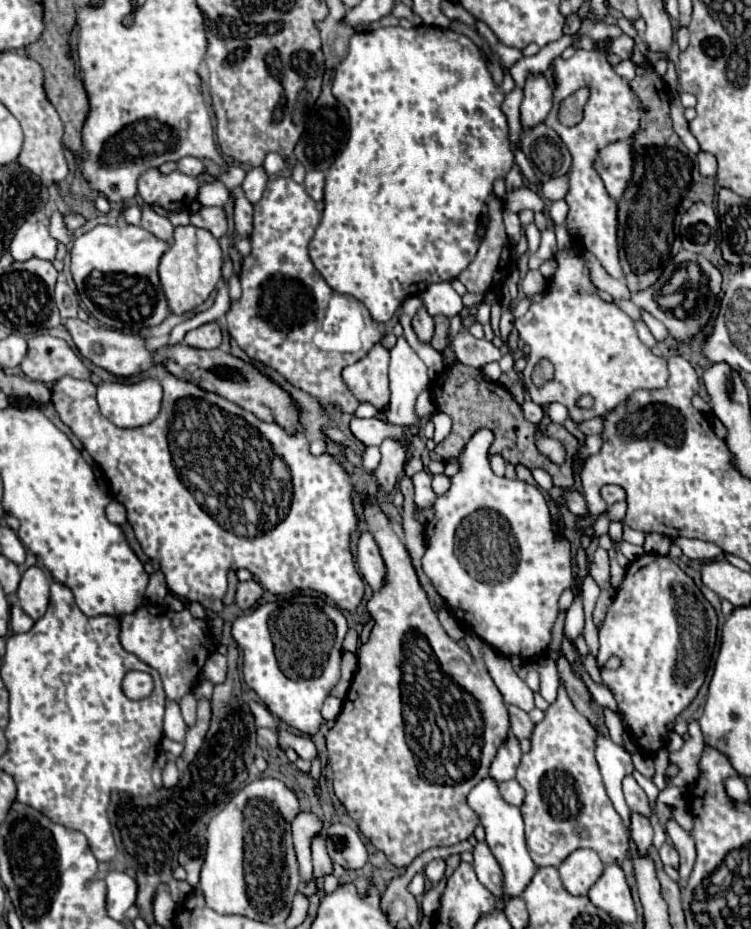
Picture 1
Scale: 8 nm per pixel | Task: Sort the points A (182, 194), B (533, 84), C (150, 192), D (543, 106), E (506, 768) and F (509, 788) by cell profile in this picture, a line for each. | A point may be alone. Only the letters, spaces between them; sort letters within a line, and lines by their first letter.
A C
B D
E
F

